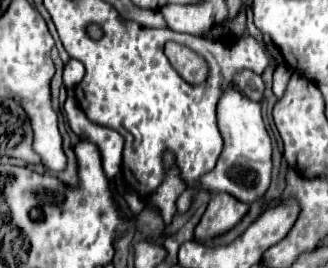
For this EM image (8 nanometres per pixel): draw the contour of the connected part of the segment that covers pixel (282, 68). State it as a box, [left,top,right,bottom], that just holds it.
[272,64,292,98]

